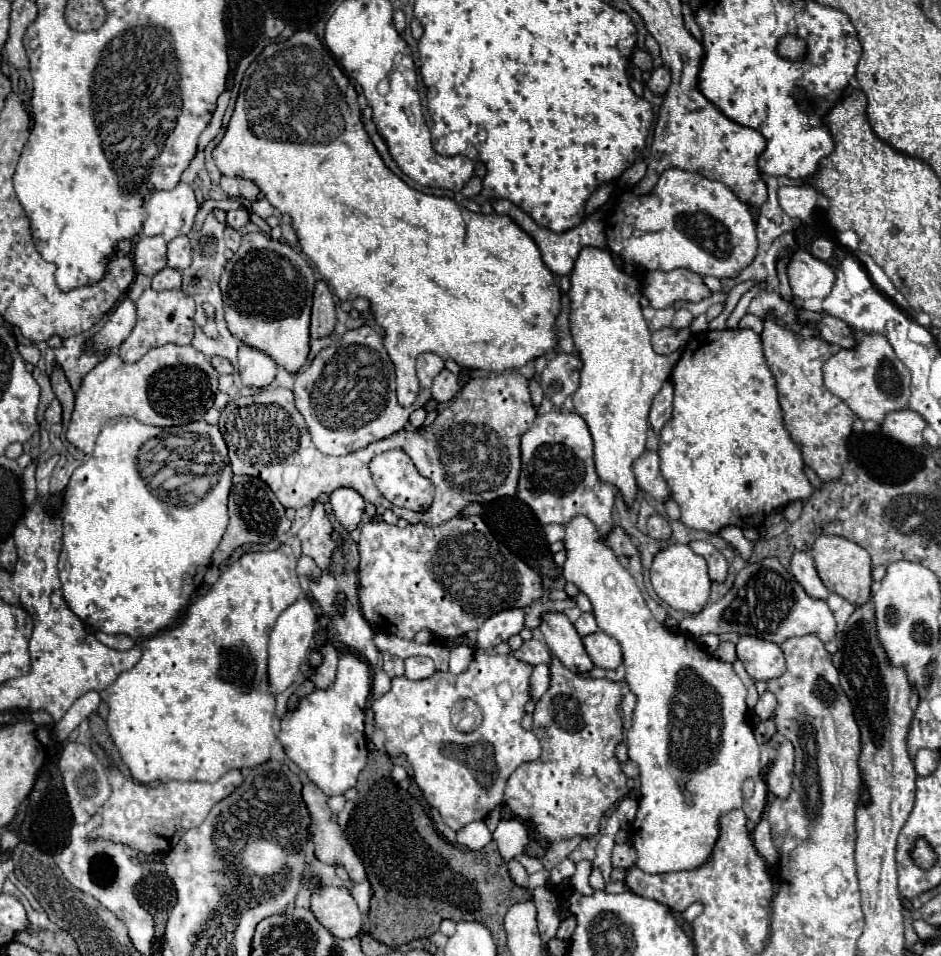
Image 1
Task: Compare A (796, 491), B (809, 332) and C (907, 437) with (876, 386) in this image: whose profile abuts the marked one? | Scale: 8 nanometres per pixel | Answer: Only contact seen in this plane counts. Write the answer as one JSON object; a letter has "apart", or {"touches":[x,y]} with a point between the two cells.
{"A":"apart","B":{"touches":[831,391]},"C":{"touches":[888,413]}}

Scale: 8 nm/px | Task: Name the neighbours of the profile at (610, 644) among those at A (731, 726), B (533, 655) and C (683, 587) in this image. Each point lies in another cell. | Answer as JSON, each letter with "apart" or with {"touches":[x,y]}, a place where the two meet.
{"A":{"touches":[616,641]},"B":"apart","C":"apart"}

